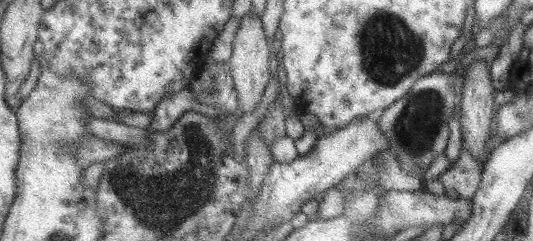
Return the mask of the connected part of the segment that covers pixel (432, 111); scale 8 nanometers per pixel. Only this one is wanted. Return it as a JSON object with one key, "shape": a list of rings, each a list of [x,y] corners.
{"shape":[[[465,70],[459,76],[441,71],[420,76],[407,94],[384,108],[376,117],[377,127],[387,140],[385,150],[396,156],[402,171],[425,170],[445,151],[449,139],[448,123],[461,104],[464,75]]]}

